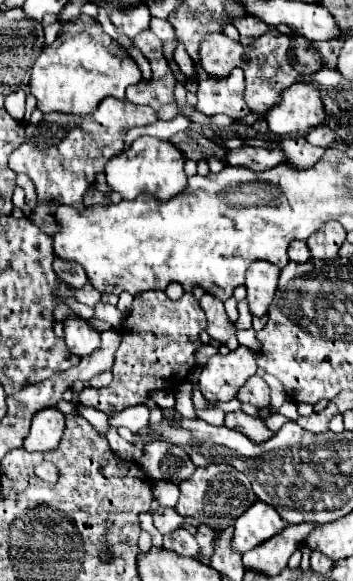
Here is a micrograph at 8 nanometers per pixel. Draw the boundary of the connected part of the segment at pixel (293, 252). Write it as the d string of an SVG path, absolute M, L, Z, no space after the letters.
M294 240L294 242L290 242L290 246L288 246L288 258L290 258L292 262L296 262L296 264L306 262L306 260L310 258L310 250L308 250L306 242L304 242L304 240Z

